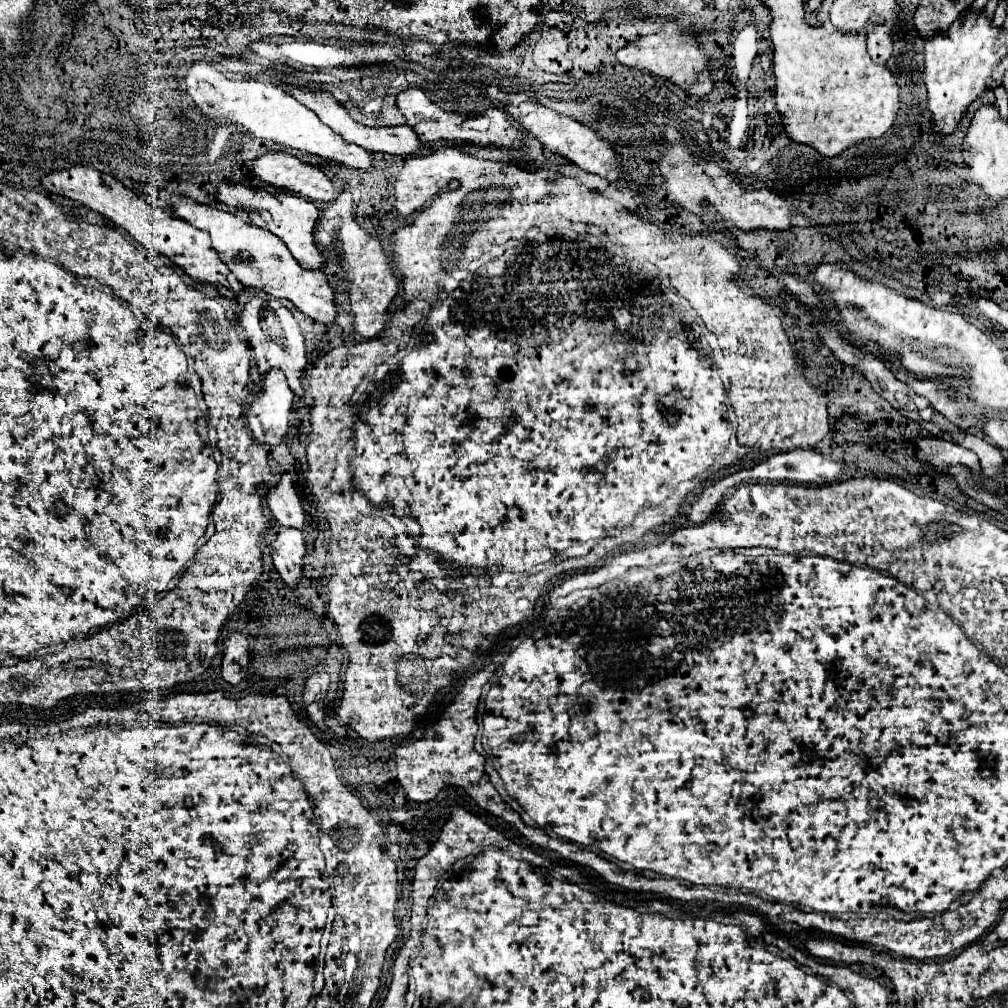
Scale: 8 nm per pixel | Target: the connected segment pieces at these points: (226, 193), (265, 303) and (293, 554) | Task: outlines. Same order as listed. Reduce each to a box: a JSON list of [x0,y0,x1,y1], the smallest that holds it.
[[216,181,324,269],[240,297,308,397],[270,527,306,587]]

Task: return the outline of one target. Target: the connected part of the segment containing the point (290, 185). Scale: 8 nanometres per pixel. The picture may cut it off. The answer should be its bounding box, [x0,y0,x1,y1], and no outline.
[250,151,336,201]

